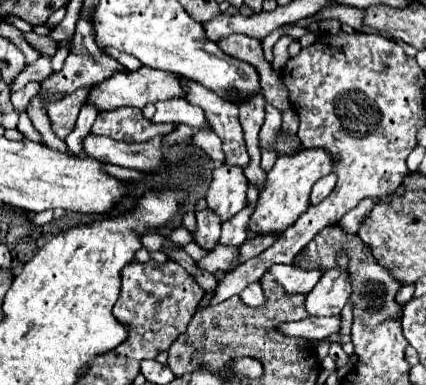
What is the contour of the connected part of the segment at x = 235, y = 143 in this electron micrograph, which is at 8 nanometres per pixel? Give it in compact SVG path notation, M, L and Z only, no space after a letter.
M180 76L180 86L184 86L184 98L190 104L196 104L204 110L210 128L222 138L226 164L236 164L244 168L250 158L244 146L242 126L238 122L238 106L232 106L232 102L224 102L222 98L216 98L216 94L204 90L204 86L200 86L190 78Z

